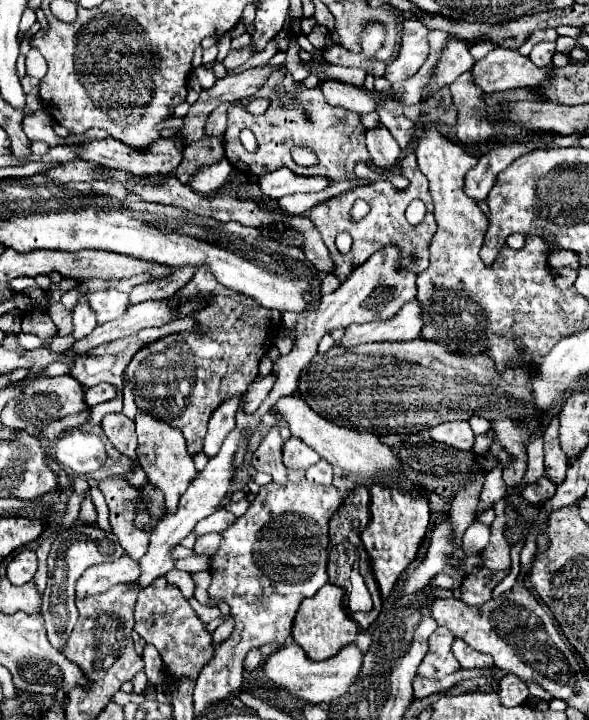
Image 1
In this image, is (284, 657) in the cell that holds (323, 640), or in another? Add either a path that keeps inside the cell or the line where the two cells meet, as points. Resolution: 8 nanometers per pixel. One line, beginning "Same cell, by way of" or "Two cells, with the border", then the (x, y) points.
Two cells, with the border (291, 641), (301, 646), (305, 654), (315, 662), (328, 660), (335, 656), (335, 654), (338, 654), (345, 646), (354, 643)

